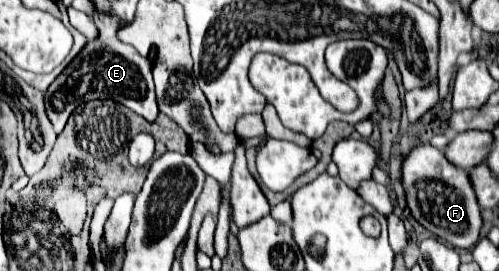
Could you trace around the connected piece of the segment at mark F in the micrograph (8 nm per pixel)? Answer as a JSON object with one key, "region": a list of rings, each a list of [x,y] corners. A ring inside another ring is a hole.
{"region":[[[416,146],[404,160],[402,182],[412,216],[434,236],[460,250],[472,250],[480,240],[482,208],[474,194],[468,170],[458,170],[434,146]]]}

